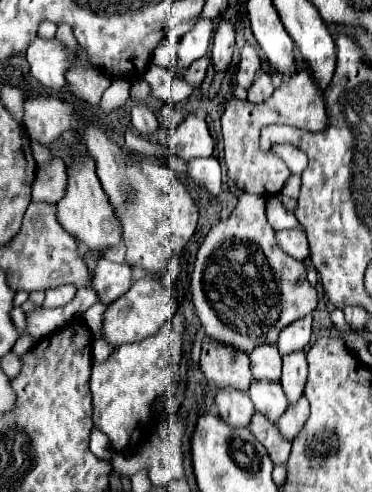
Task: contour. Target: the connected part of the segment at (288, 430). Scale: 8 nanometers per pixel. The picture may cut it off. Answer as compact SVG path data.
M302 397L296 405L290 405L288 411L280 417L280 421L278 421L280 433L282 433L288 441L294 441L296 435L300 433L300 429L304 427L308 415L310 415L308 401L306 401L306 397Z

